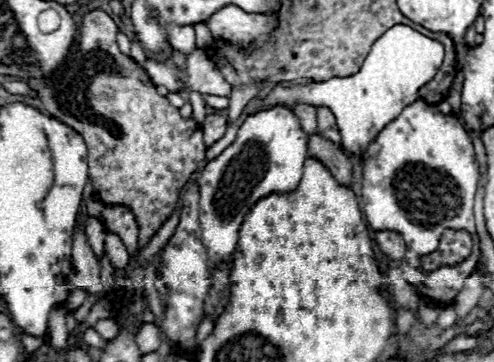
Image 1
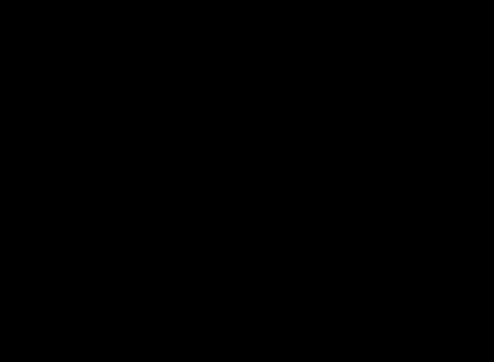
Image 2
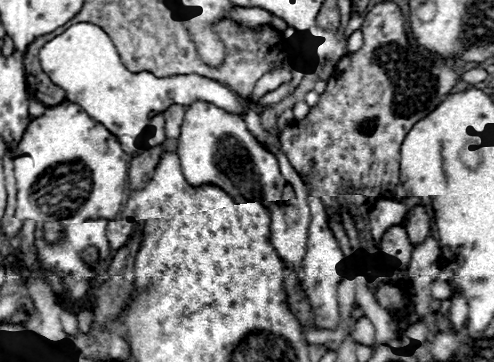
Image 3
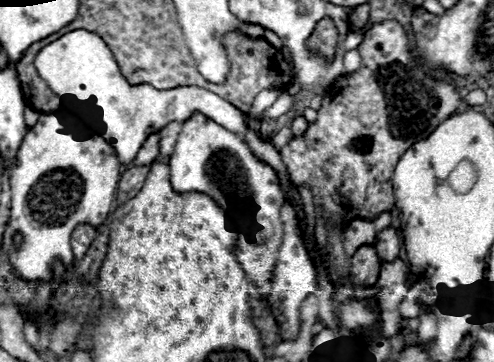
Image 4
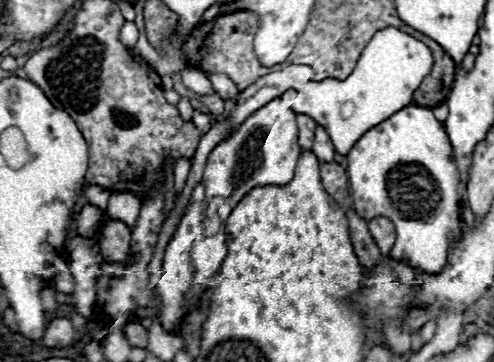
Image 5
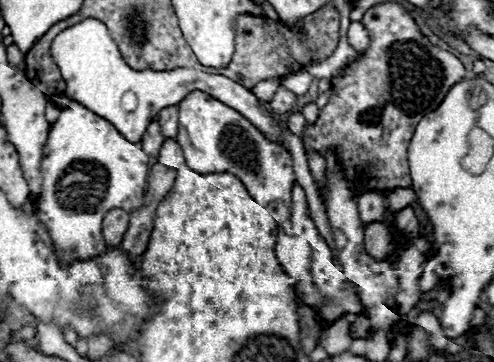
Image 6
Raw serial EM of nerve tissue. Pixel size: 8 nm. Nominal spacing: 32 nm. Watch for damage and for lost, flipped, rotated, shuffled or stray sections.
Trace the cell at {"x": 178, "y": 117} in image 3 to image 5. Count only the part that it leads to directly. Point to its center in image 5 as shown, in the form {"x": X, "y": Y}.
{"x": 305, "y": 126}

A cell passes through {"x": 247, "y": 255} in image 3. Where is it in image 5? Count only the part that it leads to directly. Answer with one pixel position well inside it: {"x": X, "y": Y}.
{"x": 278, "y": 331}

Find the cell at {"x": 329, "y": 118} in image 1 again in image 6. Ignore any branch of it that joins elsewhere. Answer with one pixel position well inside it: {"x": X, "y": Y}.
{"x": 152, "y": 139}

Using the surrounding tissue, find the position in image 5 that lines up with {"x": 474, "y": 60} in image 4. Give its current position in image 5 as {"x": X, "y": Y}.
{"x": 15, "y": 32}

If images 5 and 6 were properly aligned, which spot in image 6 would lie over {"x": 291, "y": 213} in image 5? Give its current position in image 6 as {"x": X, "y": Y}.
{"x": 208, "y": 211}

